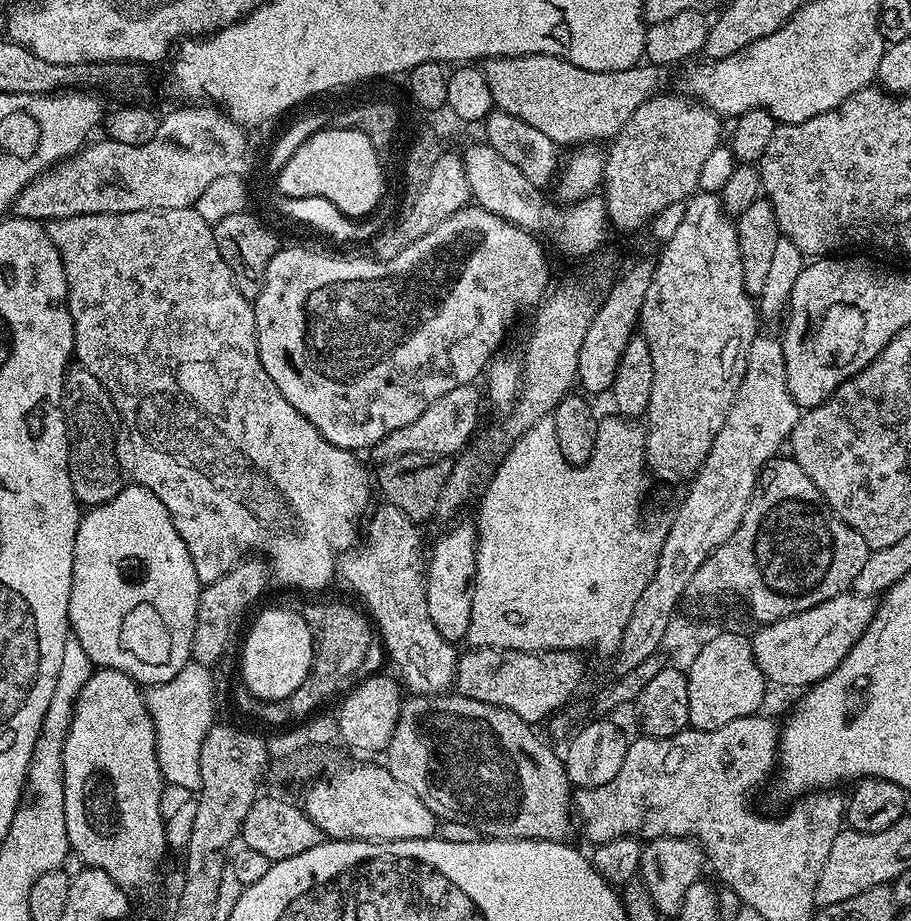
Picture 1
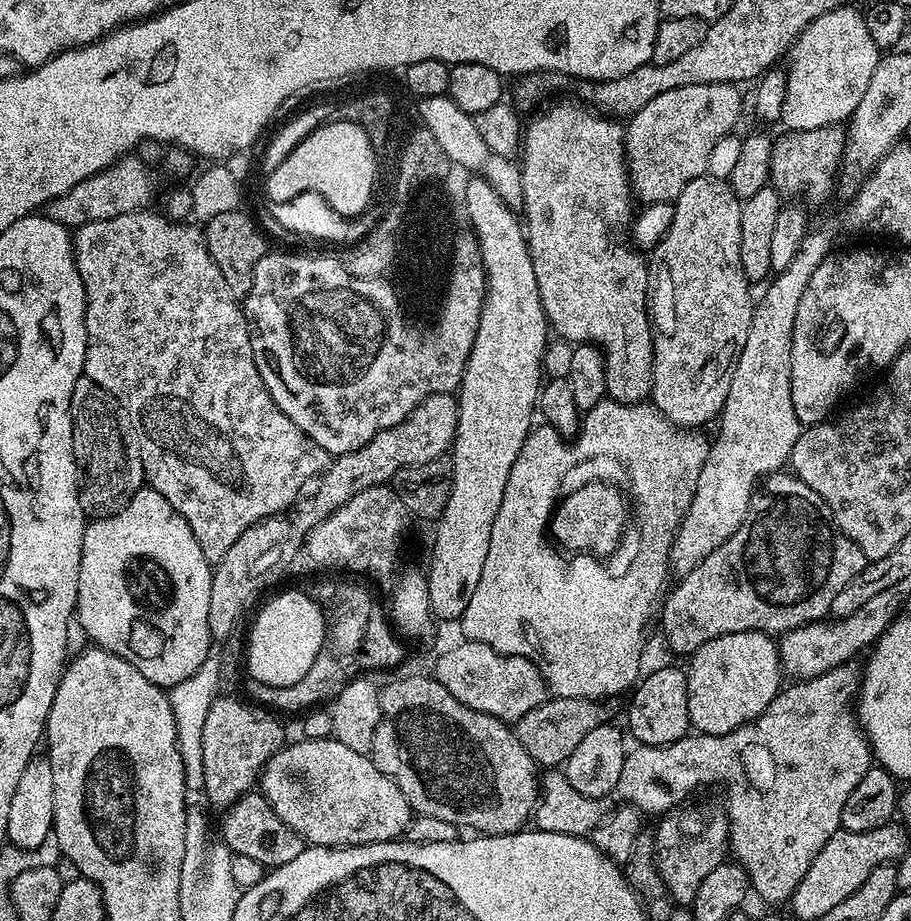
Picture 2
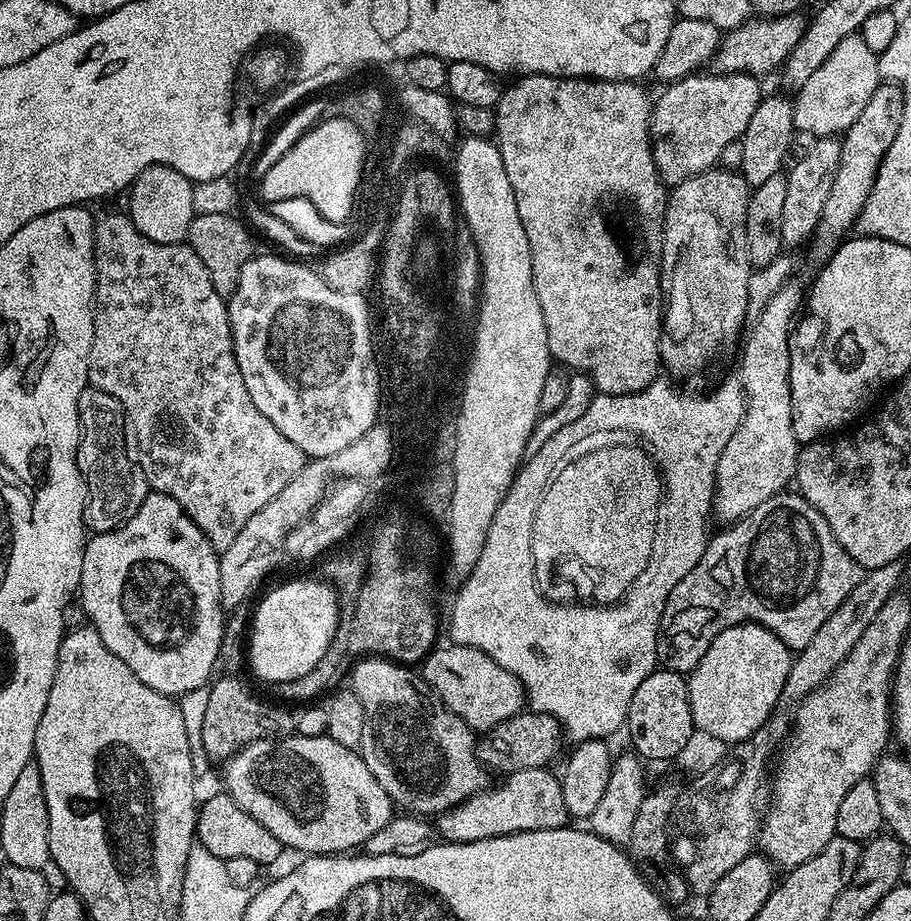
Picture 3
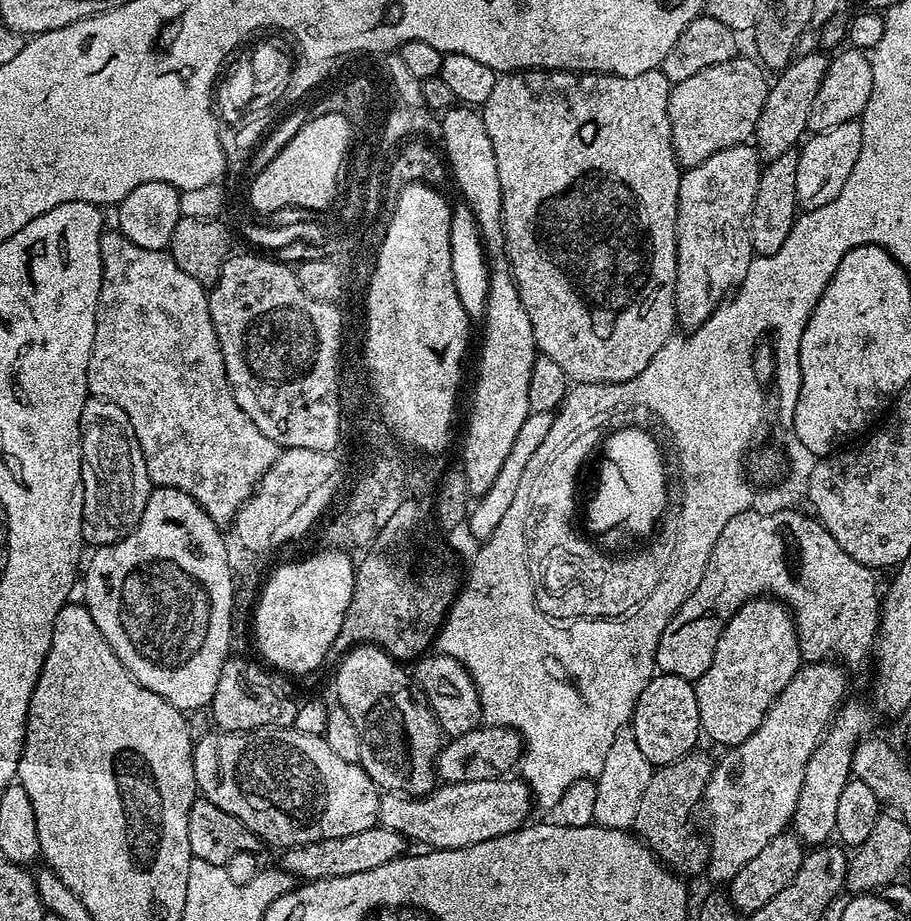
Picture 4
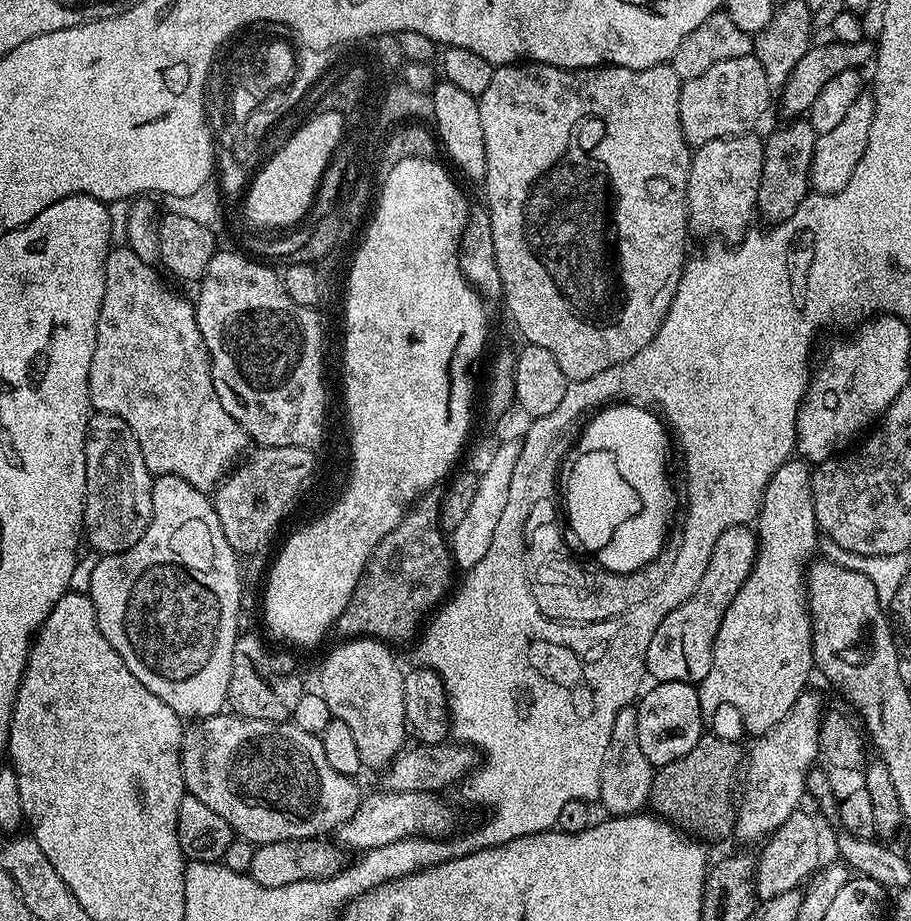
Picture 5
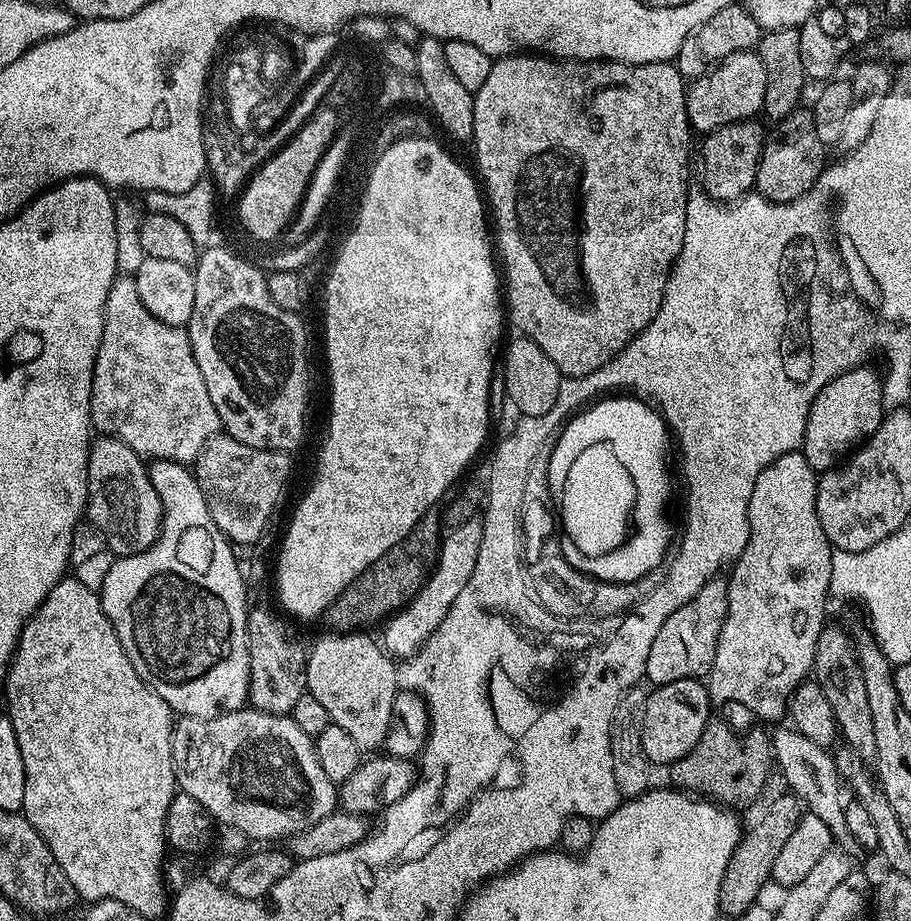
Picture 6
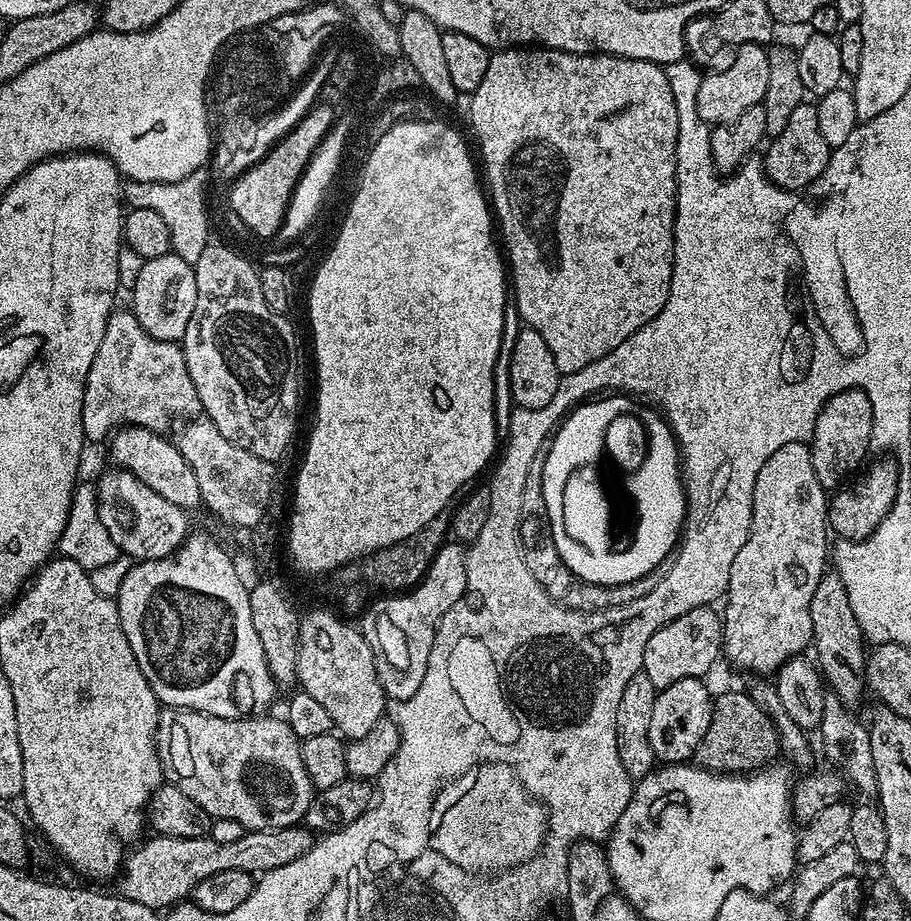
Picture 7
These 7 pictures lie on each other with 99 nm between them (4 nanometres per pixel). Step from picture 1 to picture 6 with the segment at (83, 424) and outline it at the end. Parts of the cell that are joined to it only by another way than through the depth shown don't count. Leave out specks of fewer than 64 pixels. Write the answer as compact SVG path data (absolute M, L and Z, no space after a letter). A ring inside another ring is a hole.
M101 435L88 450L88 507L91 527L103 537L106 548L117 557L146 550L160 537L164 521L162 502L148 477L145 461L117 436Z

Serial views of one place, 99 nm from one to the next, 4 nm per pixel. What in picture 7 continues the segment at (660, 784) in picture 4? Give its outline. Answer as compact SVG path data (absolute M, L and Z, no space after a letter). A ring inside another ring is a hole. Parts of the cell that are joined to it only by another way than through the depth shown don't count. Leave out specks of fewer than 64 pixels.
M747 691L724 692L712 701L710 726L698 742L695 763L710 772L747 774L771 765L780 752L780 739L772 719L748 696Z

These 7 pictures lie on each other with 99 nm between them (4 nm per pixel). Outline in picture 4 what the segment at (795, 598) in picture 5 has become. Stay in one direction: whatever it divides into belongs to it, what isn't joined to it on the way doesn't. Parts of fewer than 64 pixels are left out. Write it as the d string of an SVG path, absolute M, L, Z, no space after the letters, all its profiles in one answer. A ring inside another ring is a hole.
M771 598L747 600L726 622L710 670L695 681L703 735L723 746L746 742L801 666L796 624L787 607Z

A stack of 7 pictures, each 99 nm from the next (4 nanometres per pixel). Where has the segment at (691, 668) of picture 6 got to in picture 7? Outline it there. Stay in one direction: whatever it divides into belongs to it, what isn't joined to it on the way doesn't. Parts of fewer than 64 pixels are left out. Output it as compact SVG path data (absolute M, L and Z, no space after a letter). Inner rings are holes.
M715 607L695 608L678 618L674 618L669 624L663 624L656 633L646 642L644 651L644 667L642 671L650 682L654 682L657 690L670 686L682 678L704 678L707 672L716 664L716 659L721 659L722 645L724 642L724 626L722 616Z

